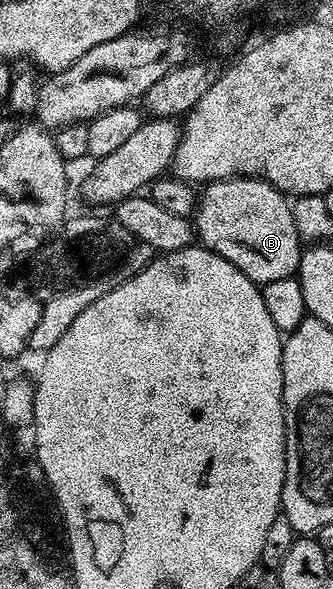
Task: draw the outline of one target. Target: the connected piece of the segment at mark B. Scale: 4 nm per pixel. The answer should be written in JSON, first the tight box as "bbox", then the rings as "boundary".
{"bbox":[193,175,303,283],"boundary":[[[254,175],[217,179],[206,184],[198,196],[193,230],[202,246],[225,257],[254,283],[290,279],[298,272],[303,256],[291,205],[292,200],[272,183]]]}

